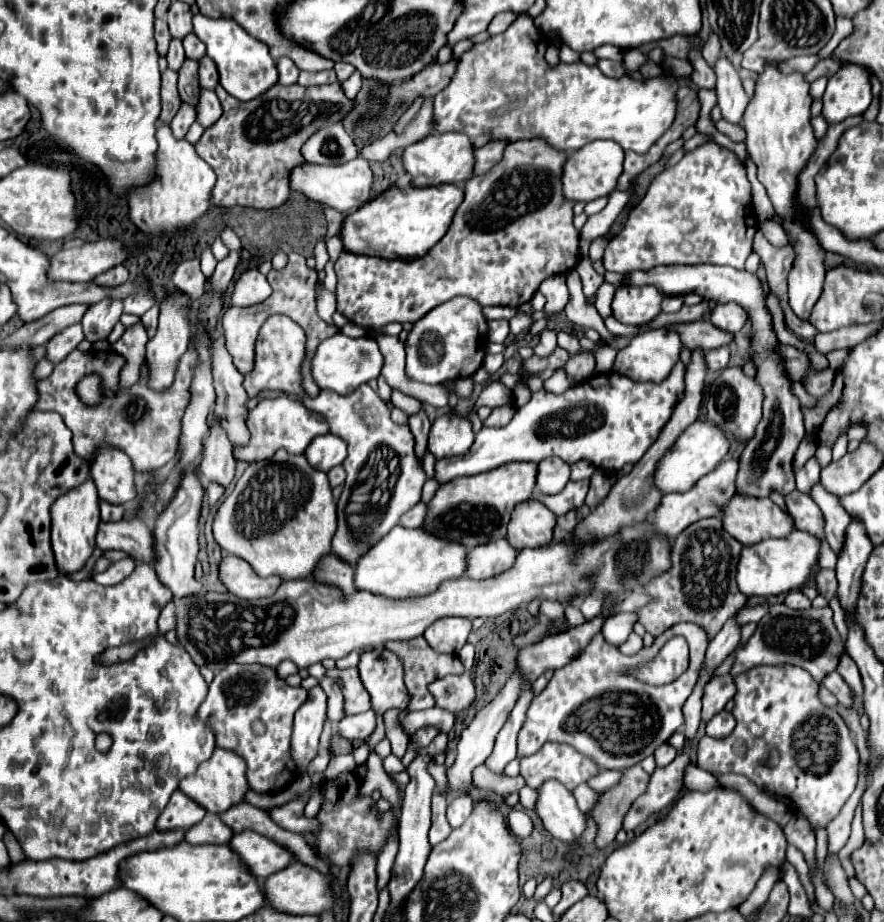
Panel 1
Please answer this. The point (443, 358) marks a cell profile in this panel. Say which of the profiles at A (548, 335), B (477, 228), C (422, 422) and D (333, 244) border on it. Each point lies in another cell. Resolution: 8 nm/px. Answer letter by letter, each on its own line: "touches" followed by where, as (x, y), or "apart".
A: apart
B: touches (448, 300)
C: apart
D: apart

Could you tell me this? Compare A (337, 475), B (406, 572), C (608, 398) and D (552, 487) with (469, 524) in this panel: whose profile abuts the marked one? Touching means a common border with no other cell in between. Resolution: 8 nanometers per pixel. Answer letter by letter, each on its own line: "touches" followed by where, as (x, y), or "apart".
A: apart
B: touches (443, 539)
C: touches (489, 470)
D: touches (534, 478)

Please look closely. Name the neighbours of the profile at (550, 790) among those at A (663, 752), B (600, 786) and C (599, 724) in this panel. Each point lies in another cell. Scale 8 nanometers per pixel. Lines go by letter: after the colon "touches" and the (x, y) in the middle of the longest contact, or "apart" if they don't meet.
A: apart
B: apart
C: apart

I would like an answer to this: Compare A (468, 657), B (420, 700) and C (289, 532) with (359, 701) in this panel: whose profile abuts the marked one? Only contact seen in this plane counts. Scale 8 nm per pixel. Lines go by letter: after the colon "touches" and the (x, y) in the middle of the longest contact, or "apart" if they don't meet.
A: apart
B: apart
C: apart

